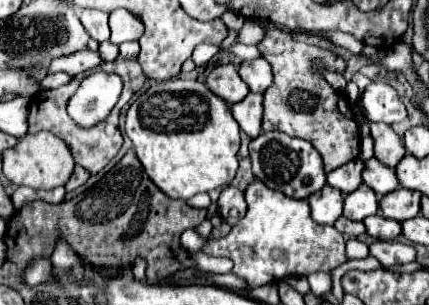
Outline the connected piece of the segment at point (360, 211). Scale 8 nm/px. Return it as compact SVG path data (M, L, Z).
M360 185L354 193L344 197L344 217L362 221L378 213L378 197L368 185Z

